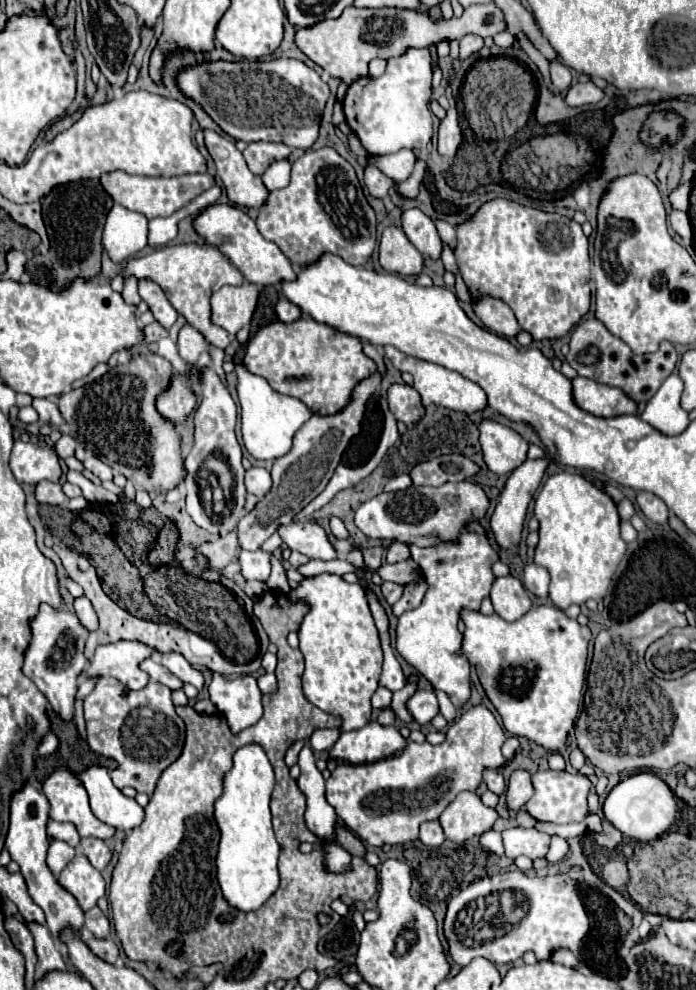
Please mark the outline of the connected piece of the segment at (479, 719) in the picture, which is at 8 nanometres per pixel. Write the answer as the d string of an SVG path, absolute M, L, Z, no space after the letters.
M482 704L474 706L448 726L446 740L434 748L408 740L398 756L372 764L340 764L326 780L326 800L366 846L412 842L422 822L436 820L460 792L480 786L484 768L504 766L500 748L506 738L494 714Z

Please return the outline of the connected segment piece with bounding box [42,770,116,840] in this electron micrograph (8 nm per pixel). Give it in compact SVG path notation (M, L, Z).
M56 770L42 784L42 792L46 794L46 798L52 806L52 810L50 810L52 820L72 822L78 828L82 838L94 836L94 838L106 840L106 838L114 836L116 830L112 826L100 822L92 814L86 788L82 786L82 782L78 782L78 778L72 772Z

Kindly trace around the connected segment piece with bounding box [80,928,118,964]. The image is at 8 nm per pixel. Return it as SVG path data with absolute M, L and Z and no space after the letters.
M82 928L80 934L82 934L82 940L88 944L88 948L90 948L96 956L100 956L102 960L106 960L106 962L110 962L110 964L114 964L114 962L118 960L118 946L116 946L112 940L108 940L108 938L98 940L98 938L94 938L94 934L88 932L86 928Z

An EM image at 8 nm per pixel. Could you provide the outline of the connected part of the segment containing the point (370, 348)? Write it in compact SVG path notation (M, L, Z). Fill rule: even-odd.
M364 342L364 354L376 362L376 366L378 366L378 372L380 372L380 374L386 374L384 354L382 354L382 350L380 350L378 346L374 346L374 344L370 344L370 342Z

